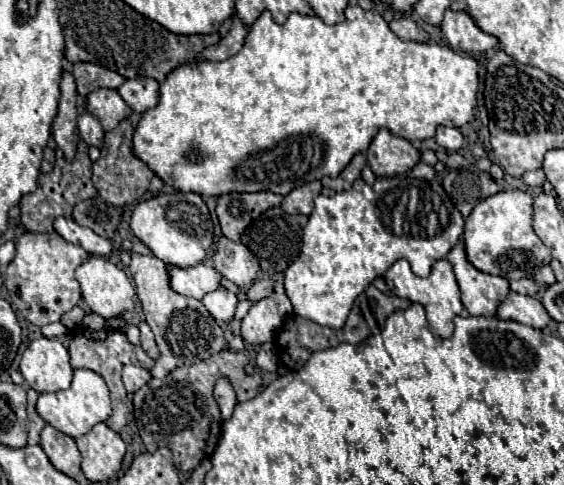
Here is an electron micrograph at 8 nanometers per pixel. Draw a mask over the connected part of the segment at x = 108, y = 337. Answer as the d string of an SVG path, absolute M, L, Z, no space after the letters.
M81 329L77 331L73 337L71 337L71 343L69 343L69 355L71 355L71 367L73 369L81 369L81 367L87 367L87 369L93 369L95 373L99 373L105 383L109 385L109 391L111 391L111 403L113 403L113 413L111 417L105 421L115 433L119 433L123 427L127 424L127 416L129 414L129 407L127 407L127 391L123 387L123 381L121 381L121 369L123 365L127 363L133 363L133 365L139 365L150 370L155 361L150 358L141 348L141 346L131 345L125 337L125 333L121 331L111 331L111 329L103 329L101 333L91 333L89 329Z

